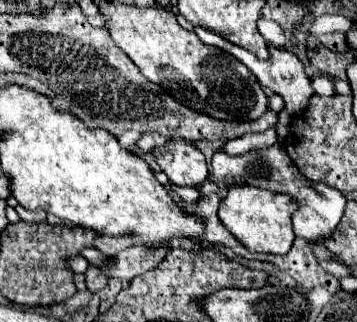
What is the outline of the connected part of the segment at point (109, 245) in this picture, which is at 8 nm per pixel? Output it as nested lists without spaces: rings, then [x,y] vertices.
[[[100,236],[96,238],[96,244],[92,244],[96,250],[100,250],[104,256],[112,258],[116,256],[120,250],[128,248],[128,244],[134,244],[130,236],[118,236],[118,238],[110,238],[110,236]]]

